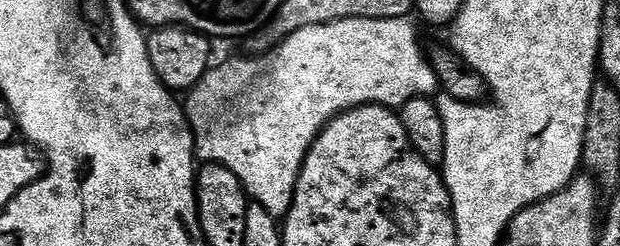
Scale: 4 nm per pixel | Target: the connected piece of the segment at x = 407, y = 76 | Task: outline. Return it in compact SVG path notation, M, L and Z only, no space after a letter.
M350 17L340 21L330 21L324 25L301 27L301 31L289 35L289 39L281 42L276 49L272 49L269 53L252 56L247 60L251 61L227 61L224 65L216 64L208 69L207 74L186 94L185 112L187 122L191 124L191 133L195 136L195 151L198 160L203 163L223 165L229 171L233 171L233 175L237 175L237 179L247 190L248 198L254 204L263 207L269 215L276 219L286 218L287 212L291 210L295 184L299 178L301 167L305 163L307 154L311 152L312 143L318 139L320 131L331 120L338 117L340 113L347 113L359 105L384 105L386 109L398 111L403 108L405 103L409 103L409 99L431 97L434 94L434 89L440 88L439 76L435 73L428 54L426 52L423 54L423 49L419 46L419 33L415 30L414 23L407 17L394 17L393 19Z

